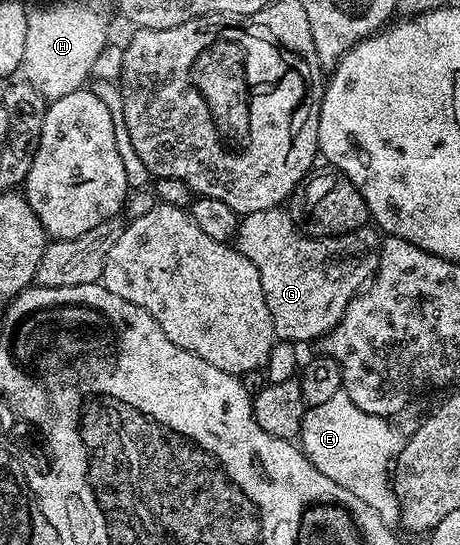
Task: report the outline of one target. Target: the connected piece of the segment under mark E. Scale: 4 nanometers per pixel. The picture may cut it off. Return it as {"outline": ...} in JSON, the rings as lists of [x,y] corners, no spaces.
{"outline":[[[341,392],[318,407],[305,409],[298,445],[318,472],[330,476],[334,484],[342,484],[342,487],[354,492],[354,496],[370,504],[370,508],[382,516],[385,524],[395,527],[400,522],[400,502],[396,498],[396,489],[392,487],[393,475],[390,471],[402,452],[406,438],[392,425],[387,418],[362,412],[350,396]]]}

